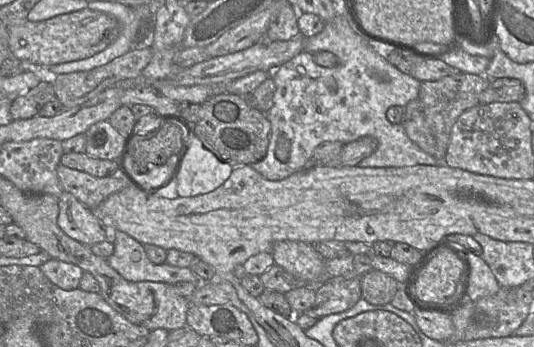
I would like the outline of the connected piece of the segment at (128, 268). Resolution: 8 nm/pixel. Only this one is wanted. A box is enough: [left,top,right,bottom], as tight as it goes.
[107,231,204,286]

